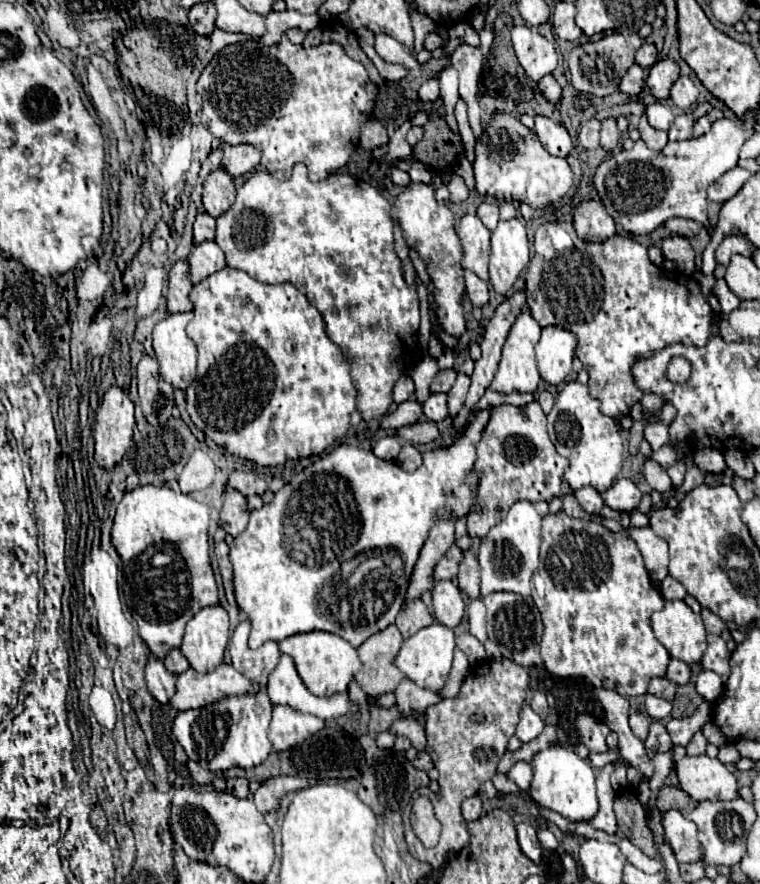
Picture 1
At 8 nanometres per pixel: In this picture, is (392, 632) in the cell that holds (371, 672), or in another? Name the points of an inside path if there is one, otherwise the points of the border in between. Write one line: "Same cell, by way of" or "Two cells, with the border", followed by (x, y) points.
Same cell, by way of (374, 650)

